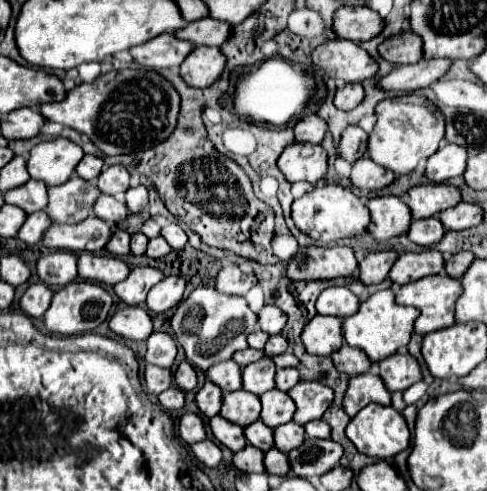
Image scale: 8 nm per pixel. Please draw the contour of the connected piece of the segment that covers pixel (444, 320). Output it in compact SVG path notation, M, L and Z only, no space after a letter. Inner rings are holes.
M444 272L436 274L436 276L424 276L420 280L414 280L412 284L404 284L396 290L396 304L400 306L414 306L420 310L420 316L414 322L414 332L418 334L428 334L428 332L436 332L442 328L452 326L454 320L454 304L456 298L460 294L460 282L446 276Z

